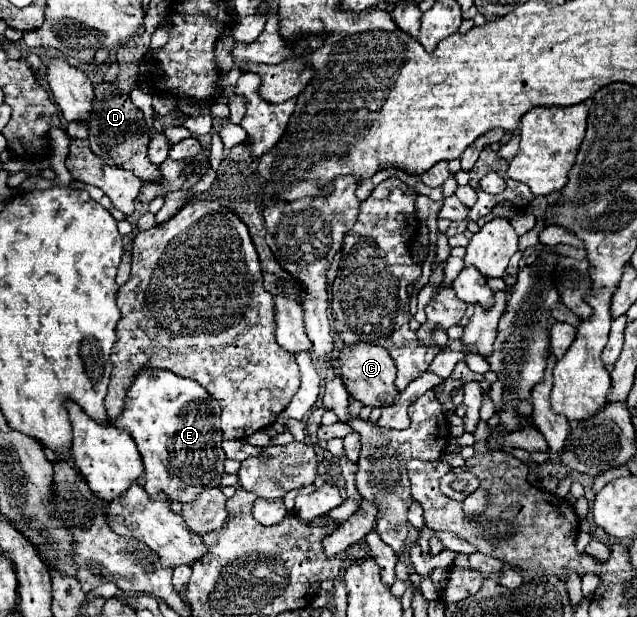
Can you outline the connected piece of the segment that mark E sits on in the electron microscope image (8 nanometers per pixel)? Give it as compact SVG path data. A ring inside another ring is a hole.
M144 366L134 374L126 392L124 410L114 420L134 438L144 462L144 488L150 496L160 490L170 500L186 502L210 484L218 486L224 472L220 404L196 380L178 376L170 370Z

